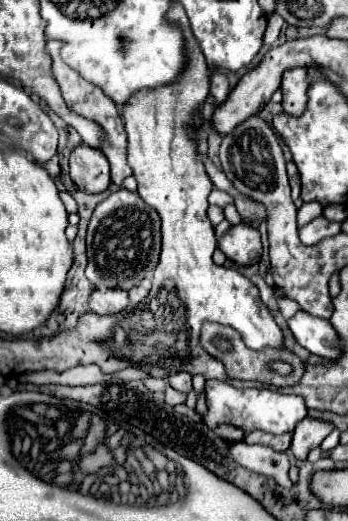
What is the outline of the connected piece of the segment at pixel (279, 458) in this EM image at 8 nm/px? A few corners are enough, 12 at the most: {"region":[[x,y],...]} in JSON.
{"region":[[232,443],[230,453],[250,471],[292,487],[286,453]]}

